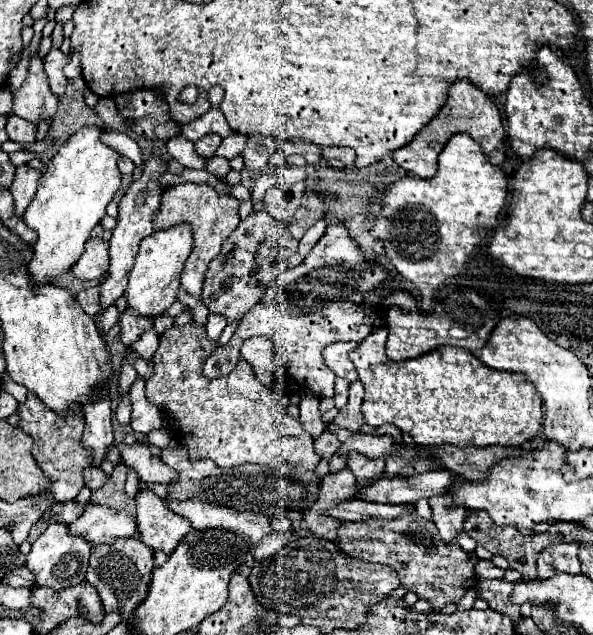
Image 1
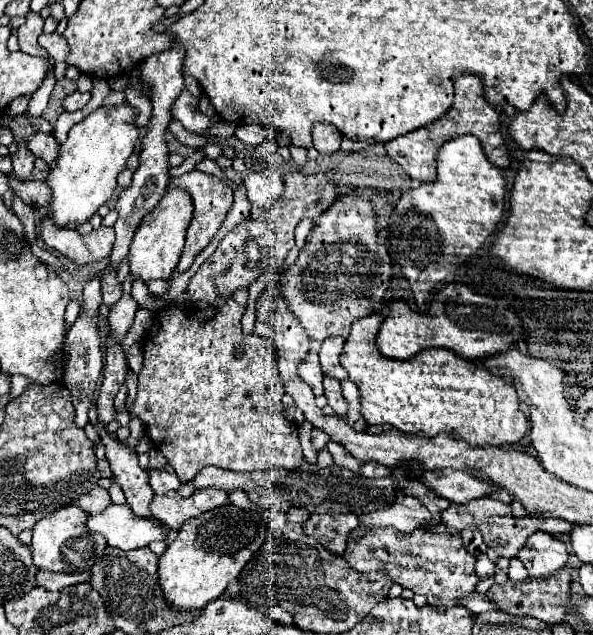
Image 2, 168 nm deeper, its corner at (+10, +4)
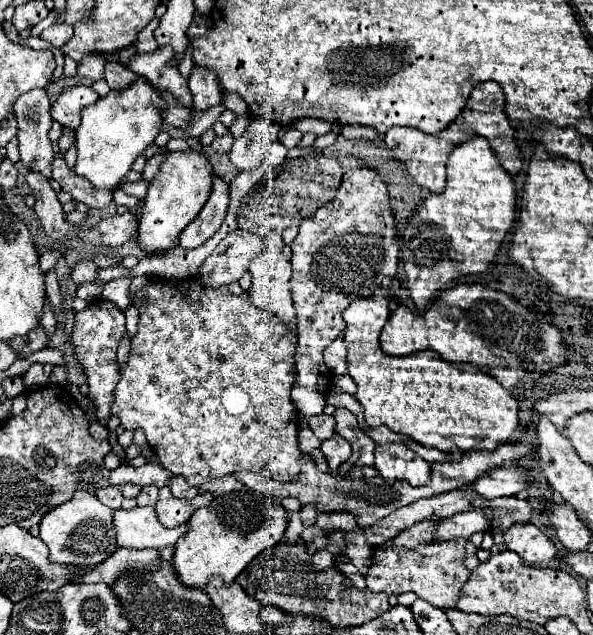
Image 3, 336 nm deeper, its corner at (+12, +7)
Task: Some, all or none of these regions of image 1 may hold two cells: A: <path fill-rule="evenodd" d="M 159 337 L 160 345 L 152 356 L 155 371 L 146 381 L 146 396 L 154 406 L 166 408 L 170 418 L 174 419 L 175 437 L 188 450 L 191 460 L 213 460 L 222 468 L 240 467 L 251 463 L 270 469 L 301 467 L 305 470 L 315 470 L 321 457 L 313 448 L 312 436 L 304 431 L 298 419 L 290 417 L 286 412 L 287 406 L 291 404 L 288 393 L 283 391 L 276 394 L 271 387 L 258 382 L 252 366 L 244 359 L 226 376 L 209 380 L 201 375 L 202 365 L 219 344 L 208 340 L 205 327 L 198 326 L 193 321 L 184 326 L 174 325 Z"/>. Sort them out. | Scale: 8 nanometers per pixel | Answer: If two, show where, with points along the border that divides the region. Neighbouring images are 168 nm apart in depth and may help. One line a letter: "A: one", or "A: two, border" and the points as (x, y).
A: one

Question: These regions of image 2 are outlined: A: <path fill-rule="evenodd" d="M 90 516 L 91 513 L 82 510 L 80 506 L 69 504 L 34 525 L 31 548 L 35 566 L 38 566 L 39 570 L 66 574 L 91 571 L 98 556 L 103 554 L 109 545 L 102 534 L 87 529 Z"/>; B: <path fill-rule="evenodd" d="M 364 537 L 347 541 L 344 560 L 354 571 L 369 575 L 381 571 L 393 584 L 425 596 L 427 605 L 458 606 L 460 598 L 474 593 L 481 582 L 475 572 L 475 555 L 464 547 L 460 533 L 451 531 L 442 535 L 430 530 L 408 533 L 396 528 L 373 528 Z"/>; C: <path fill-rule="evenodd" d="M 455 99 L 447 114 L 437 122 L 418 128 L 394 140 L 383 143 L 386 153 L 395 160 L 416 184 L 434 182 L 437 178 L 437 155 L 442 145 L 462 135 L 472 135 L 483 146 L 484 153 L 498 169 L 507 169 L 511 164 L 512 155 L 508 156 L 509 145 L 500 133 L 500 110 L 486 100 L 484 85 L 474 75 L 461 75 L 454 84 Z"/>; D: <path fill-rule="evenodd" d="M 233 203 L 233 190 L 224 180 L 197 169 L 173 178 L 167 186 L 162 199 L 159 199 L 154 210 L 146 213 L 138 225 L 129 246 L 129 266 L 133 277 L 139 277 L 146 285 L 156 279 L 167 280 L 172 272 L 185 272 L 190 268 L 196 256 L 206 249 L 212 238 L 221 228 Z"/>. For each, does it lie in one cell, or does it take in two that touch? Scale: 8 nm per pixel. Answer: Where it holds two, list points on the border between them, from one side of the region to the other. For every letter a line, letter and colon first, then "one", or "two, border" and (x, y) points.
A: one
B: one
C: one
D: two, border (167, 189), (182, 187), (193, 204), (192, 217), (185, 231), (182, 251), (175, 270)

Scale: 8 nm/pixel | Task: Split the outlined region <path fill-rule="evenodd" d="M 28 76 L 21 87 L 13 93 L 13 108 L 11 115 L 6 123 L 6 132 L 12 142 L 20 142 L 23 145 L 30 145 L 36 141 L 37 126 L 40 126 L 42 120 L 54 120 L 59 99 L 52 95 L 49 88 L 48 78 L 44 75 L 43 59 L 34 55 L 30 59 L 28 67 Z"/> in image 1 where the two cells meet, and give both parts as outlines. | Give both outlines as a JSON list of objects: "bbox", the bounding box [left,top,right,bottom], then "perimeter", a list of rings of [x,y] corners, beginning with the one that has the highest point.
[{"bbox":[11,55,59,126],"perimeter":[[[34,55],[30,59],[28,76],[21,87],[13,93],[11,114],[40,126],[42,120],[54,120],[59,99],[52,95],[48,78],[44,75],[43,59]]]},{"bbox":[5,114,37,145],"perimeter":[[[11,114],[5,126],[6,132],[12,142],[30,145],[36,141],[37,126],[34,126],[29,121]]]}]

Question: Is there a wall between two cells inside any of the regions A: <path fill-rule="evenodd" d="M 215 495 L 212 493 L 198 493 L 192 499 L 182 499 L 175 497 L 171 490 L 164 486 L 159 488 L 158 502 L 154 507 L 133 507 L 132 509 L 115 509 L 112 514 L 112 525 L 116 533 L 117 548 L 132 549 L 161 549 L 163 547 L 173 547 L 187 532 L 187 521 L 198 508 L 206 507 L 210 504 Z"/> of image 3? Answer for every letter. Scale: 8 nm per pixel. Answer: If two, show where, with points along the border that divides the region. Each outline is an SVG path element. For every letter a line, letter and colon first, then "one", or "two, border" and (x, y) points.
A: two, border (153, 507), (157, 518), (165, 526), (171, 527), (177, 524), (186, 524)

